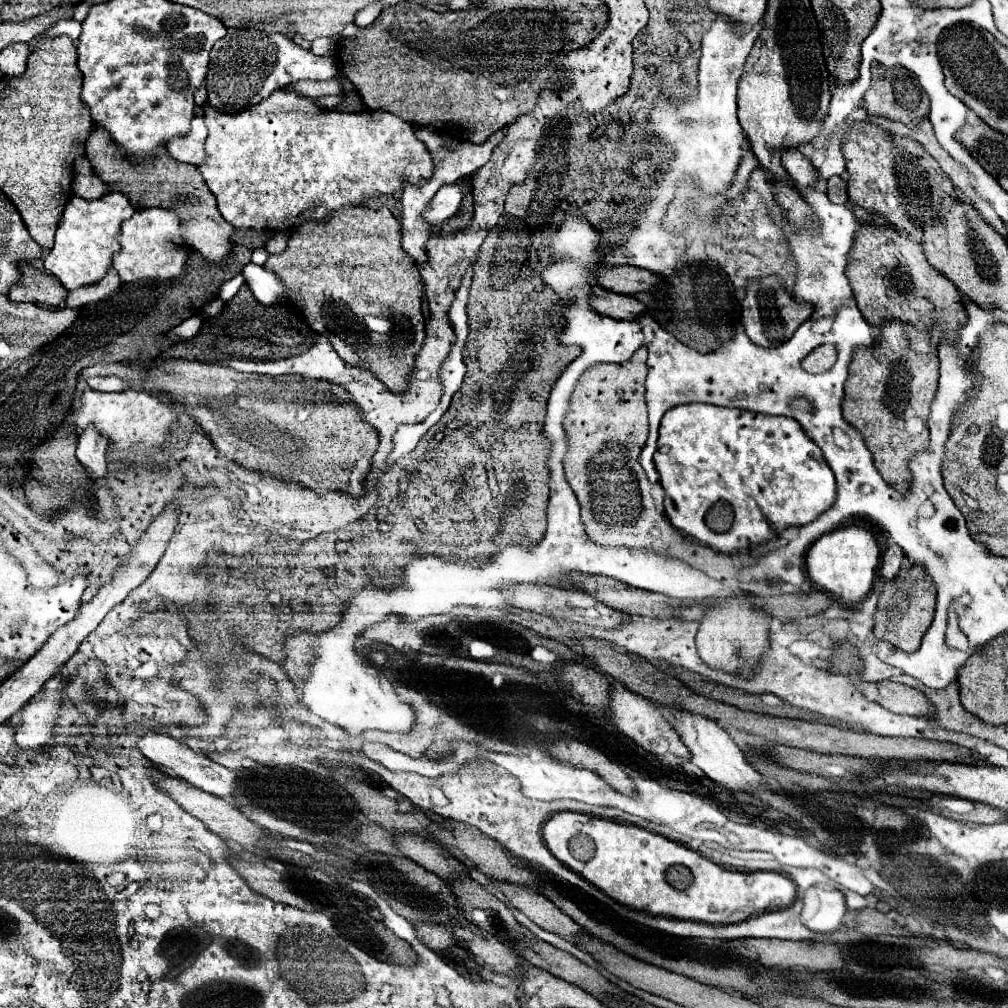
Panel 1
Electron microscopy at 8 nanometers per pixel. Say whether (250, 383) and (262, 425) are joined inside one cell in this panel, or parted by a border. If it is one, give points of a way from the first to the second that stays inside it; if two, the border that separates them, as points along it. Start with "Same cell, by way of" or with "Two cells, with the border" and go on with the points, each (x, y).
Same cell, by way of (261, 404)

